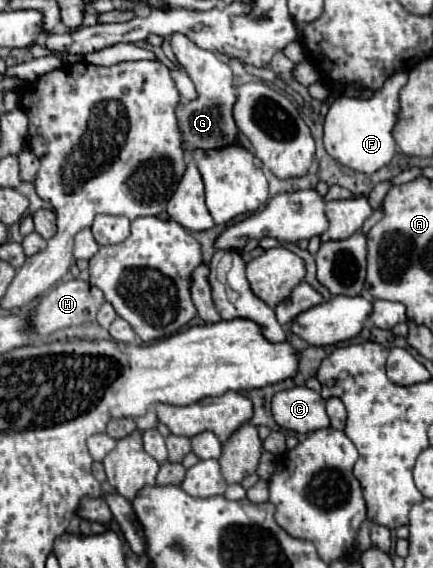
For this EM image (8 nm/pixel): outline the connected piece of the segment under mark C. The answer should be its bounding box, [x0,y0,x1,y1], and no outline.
[273,387,329,433]

